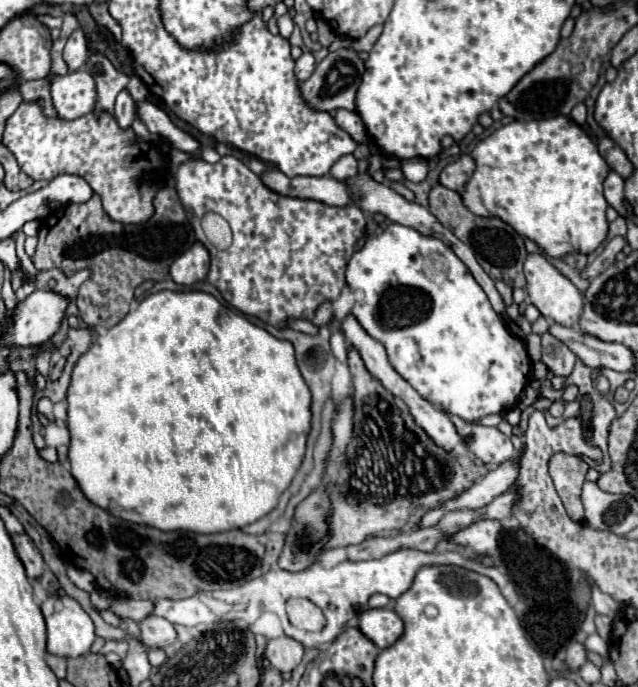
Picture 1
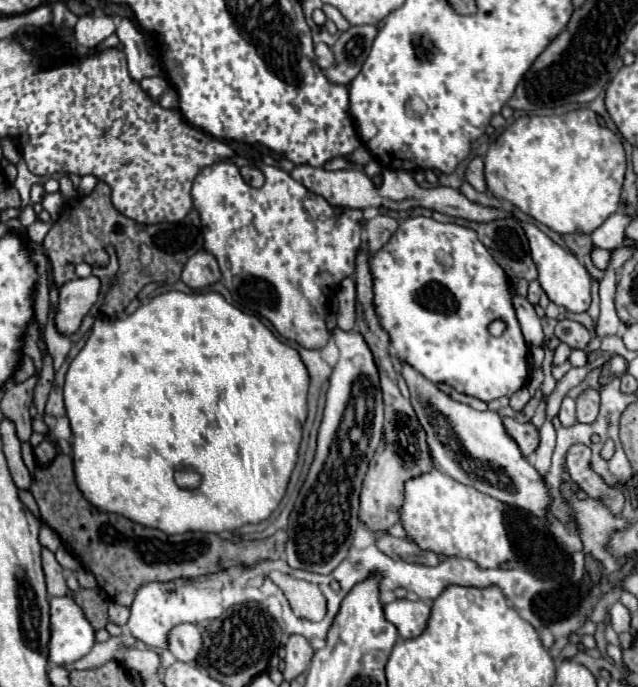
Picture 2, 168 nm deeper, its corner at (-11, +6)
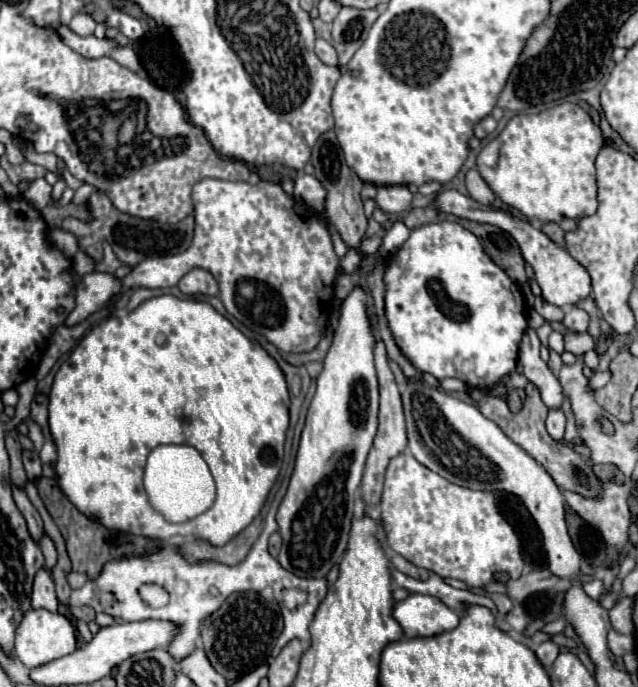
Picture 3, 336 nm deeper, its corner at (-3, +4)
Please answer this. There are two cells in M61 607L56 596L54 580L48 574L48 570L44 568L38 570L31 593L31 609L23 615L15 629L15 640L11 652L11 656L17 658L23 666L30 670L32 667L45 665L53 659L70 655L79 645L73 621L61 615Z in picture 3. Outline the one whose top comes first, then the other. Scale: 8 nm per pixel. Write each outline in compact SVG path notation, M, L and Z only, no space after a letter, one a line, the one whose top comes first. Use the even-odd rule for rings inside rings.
M42 568L35 574L31 593L31 609L45 609L50 613L60 611L61 604L56 596L54 580L48 570Z
M30 609L23 615L17 629L15 629L15 640L11 656L17 658L23 666L40 667L45 663L59 659L64 655L70 655L79 645L76 638L76 630L72 619L67 619L58 611L50 613L45 609Z

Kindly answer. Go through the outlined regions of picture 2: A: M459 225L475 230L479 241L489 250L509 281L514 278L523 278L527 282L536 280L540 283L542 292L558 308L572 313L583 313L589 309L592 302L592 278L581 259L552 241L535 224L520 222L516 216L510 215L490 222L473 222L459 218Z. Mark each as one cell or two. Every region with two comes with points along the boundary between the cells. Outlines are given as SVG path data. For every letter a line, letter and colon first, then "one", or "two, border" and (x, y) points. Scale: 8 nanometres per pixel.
A: two, border (521, 222), (520, 224), (527, 239), (530, 257), (537, 271), (536, 279)

